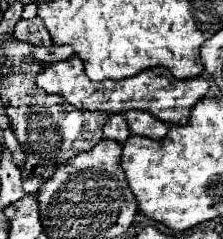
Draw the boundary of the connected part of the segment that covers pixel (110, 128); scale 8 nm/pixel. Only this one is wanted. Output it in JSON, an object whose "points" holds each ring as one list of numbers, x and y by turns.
{"points":[[110,114,108,122,104,124,104,138,124,142,128,136,130,136,130,130,128,130,124,116,122,114]]}

